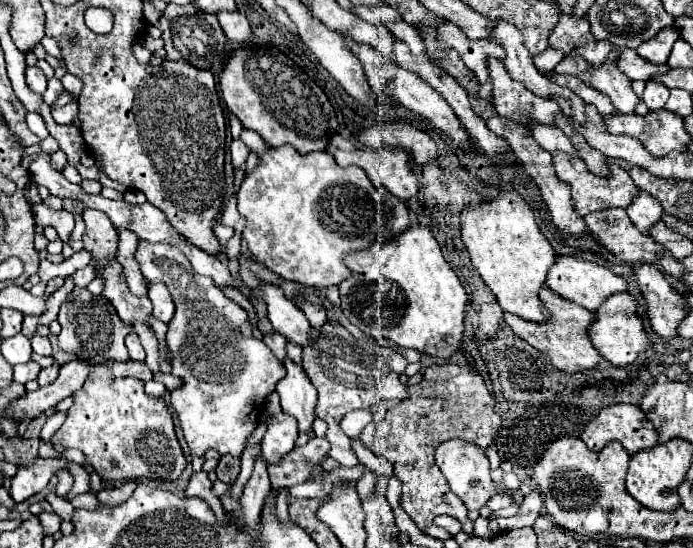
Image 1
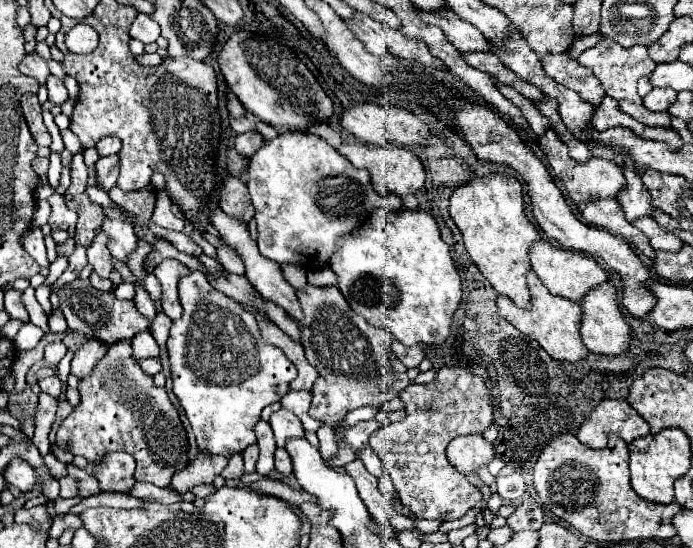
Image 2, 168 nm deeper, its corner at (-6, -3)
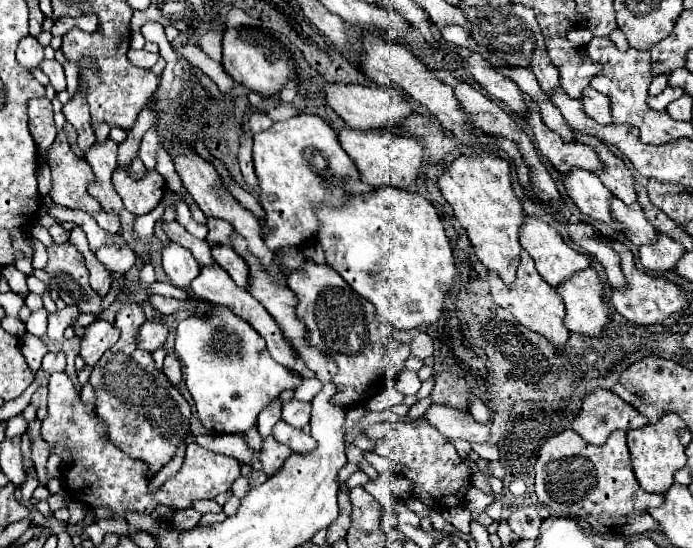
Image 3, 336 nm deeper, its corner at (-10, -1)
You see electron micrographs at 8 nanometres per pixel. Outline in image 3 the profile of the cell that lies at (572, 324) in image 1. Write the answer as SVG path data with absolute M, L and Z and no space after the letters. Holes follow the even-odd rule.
M522 252L522 260L520 260L520 266L518 266L518 272L516 272L516 280L512 286L506 286L494 272L490 272L488 276L488 282L490 282L490 290L492 290L492 298L498 306L506 308L508 312L512 312L512 316L522 324L526 326L528 330L532 332L538 332L542 334L550 344L554 346L562 346L566 344L566 340L570 338L570 330L566 330L564 326L564 314L566 314L566 308L564 308L564 300L562 296L556 292L556 288L552 288L536 270L534 266L534 260L530 258L528 252Z

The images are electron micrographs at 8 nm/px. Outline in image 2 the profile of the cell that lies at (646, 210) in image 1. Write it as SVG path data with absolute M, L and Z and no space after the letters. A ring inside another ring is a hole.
M622 168L624 176L626 176L626 188L620 190L618 194L618 202L624 210L624 216L628 222L640 218L640 216L650 216L652 212L652 204L650 204L650 194L644 188L640 176L636 176L632 170Z

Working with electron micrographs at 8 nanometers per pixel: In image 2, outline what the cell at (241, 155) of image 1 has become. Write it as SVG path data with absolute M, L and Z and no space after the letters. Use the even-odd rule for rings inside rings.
M244 132L236 136L236 150L242 156L252 156L254 150L258 150L264 144L264 138L258 132Z

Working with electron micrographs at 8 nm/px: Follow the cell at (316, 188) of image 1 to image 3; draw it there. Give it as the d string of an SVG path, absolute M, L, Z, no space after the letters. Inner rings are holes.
M300 114L300 116L288 118L284 122L272 124L272 128L254 136L252 154L254 154L256 176L258 176L258 182L260 182L258 198L260 198L260 204L262 204L264 212L266 212L266 230L268 232L264 236L264 244L272 252L276 252L280 248L302 248L310 240L316 240L318 228L320 228L320 220L316 216L318 208L322 208L322 206L340 208L354 194L374 192L374 188L370 184L364 184L360 180L360 172L354 166L352 158L340 146L336 132L318 116Z

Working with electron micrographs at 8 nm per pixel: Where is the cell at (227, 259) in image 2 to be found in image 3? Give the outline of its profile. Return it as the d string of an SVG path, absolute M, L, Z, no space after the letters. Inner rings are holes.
M208 218L208 236L206 242L210 246L232 246L230 234L232 234L232 226L226 220L218 220L218 218Z

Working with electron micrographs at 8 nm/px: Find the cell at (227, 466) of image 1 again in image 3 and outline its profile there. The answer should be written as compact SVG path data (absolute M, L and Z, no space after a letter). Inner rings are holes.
M252 428L252 432L246 432L246 436L242 436L244 440L246 440L246 444L254 450L254 452L260 452L260 448L262 448L262 436L260 436L260 432L256 430L256 428Z

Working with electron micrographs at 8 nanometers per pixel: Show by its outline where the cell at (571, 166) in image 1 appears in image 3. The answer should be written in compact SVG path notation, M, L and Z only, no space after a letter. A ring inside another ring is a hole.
M526 96L526 104L530 110L528 124L532 126L538 152L542 156L546 156L560 174L568 174L572 168L582 168L592 174L602 172L604 166L602 166L602 160L598 158L598 154L594 152L594 148L590 148L582 142L574 142L574 144L562 142L560 136L556 132L552 132L550 128L546 128L546 124L542 122L538 104L534 104L528 96Z

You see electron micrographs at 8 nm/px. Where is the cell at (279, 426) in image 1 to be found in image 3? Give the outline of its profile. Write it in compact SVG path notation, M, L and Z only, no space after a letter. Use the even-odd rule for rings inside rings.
M290 400L282 406L282 420L294 428L304 428L310 420L310 404Z

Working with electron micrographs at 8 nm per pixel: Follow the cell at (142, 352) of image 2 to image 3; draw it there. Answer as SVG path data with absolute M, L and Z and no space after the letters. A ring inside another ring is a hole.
M146 320L136 336L136 346L146 352L156 352L164 346L168 336L168 328L158 320Z

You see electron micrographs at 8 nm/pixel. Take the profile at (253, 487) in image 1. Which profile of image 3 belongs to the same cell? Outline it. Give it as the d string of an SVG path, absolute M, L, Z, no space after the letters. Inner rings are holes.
M274 400L274 404L266 406L260 416L258 416L258 432L262 438L268 438L272 436L272 428L274 424L280 420L280 400Z

